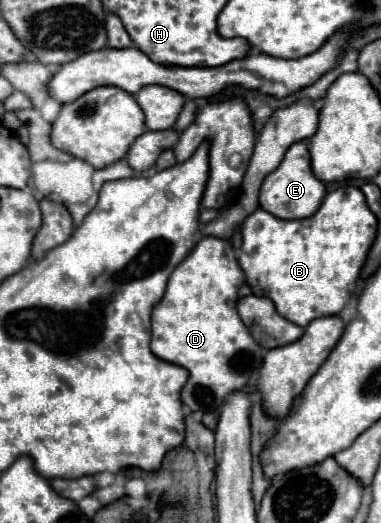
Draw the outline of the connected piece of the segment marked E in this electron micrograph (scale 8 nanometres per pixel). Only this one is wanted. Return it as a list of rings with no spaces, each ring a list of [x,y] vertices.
[[[298,141],[286,151],[278,169],[266,175],[260,187],[260,207],[278,219],[304,219],[316,213],[324,199],[324,193],[326,193],[324,183],[318,181],[310,169],[308,145],[304,141]]]

